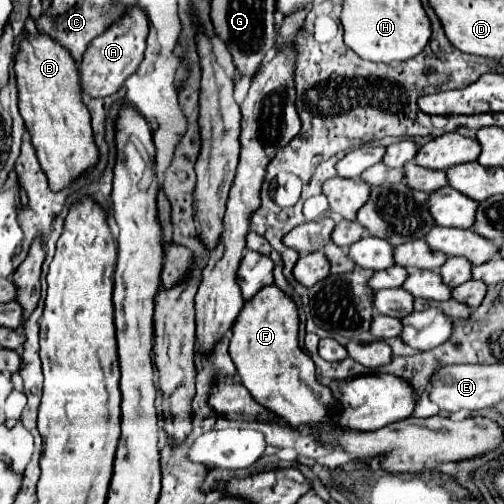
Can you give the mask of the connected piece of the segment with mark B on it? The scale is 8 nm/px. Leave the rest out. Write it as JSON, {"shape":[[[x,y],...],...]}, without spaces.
{"shape":[[[43,33],[27,35],[19,43],[19,53],[15,55],[15,77],[19,111],[37,151],[39,165],[49,177],[49,187],[61,191],[99,159],[91,131],[91,117],[81,99],[77,63],[61,43],[55,43],[55,39],[47,39]]]}

